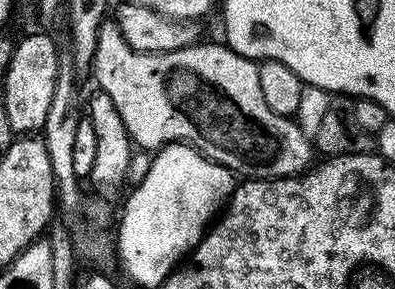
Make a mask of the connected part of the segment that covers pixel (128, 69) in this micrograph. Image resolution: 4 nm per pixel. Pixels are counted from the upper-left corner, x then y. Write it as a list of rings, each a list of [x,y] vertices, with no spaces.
[[[107,21],[103,23],[100,29],[100,37],[96,45],[96,57],[94,58],[94,66],[92,68],[92,76],[94,75],[95,81],[98,82],[96,84],[97,90],[108,93],[108,97],[112,97],[112,102],[116,104],[116,110],[120,112],[120,117],[128,129],[131,140],[137,146],[139,143],[140,146],[147,147],[150,153],[157,152],[168,143],[189,143],[201,155],[207,155],[212,161],[224,165],[238,177],[245,177],[246,179],[283,179],[284,177],[302,174],[303,171],[307,170],[315,162],[316,148],[311,136],[303,133],[293,118],[277,115],[276,113],[272,113],[272,109],[268,109],[268,104],[264,101],[264,93],[260,90],[258,63],[255,60],[246,59],[240,53],[232,50],[230,46],[223,45],[221,42],[219,42],[220,44],[206,42],[202,41],[193,47],[185,47],[179,51],[164,53],[163,55],[145,55],[130,48],[128,41],[124,41],[117,23]]]

